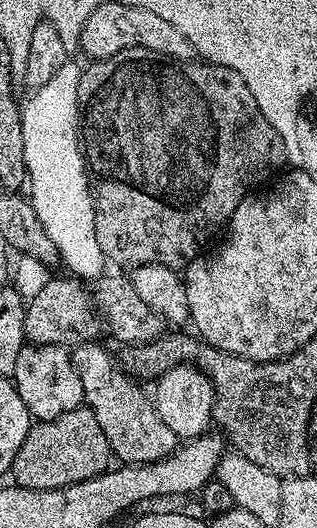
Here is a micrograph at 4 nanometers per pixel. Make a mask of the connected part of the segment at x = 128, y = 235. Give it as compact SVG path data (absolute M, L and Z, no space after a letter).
M134 46L123 52L115 52L115 56L110 58L90 61L88 65L89 67L85 66L80 71L77 109L85 169L93 175L93 186L97 186L97 207L93 209L95 240L99 240L99 248L110 263L118 262L121 266L129 266L128 268L165 265L171 270L184 271L210 245L208 242L212 240L213 233L226 229L235 208L239 208L239 204L250 191L260 187L257 185L268 176L269 170L277 170L281 165L286 165L283 136L279 136L279 132L271 128L271 120L267 120L267 116L259 112L259 104L255 104L251 88L241 86L241 78L237 78L237 72L226 66L215 66L204 60L174 60L147 48Z

